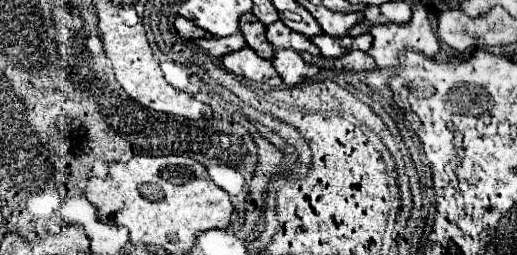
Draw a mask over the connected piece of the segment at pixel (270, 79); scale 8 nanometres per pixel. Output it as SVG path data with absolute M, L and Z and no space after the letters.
M242 48L242 50L236 50L236 52L224 54L222 64L228 72L232 72L236 76L244 76L248 80L264 82L264 84L270 84L270 86L280 86L282 84L282 80L278 76L278 72L274 70L272 62L260 58L250 48Z

